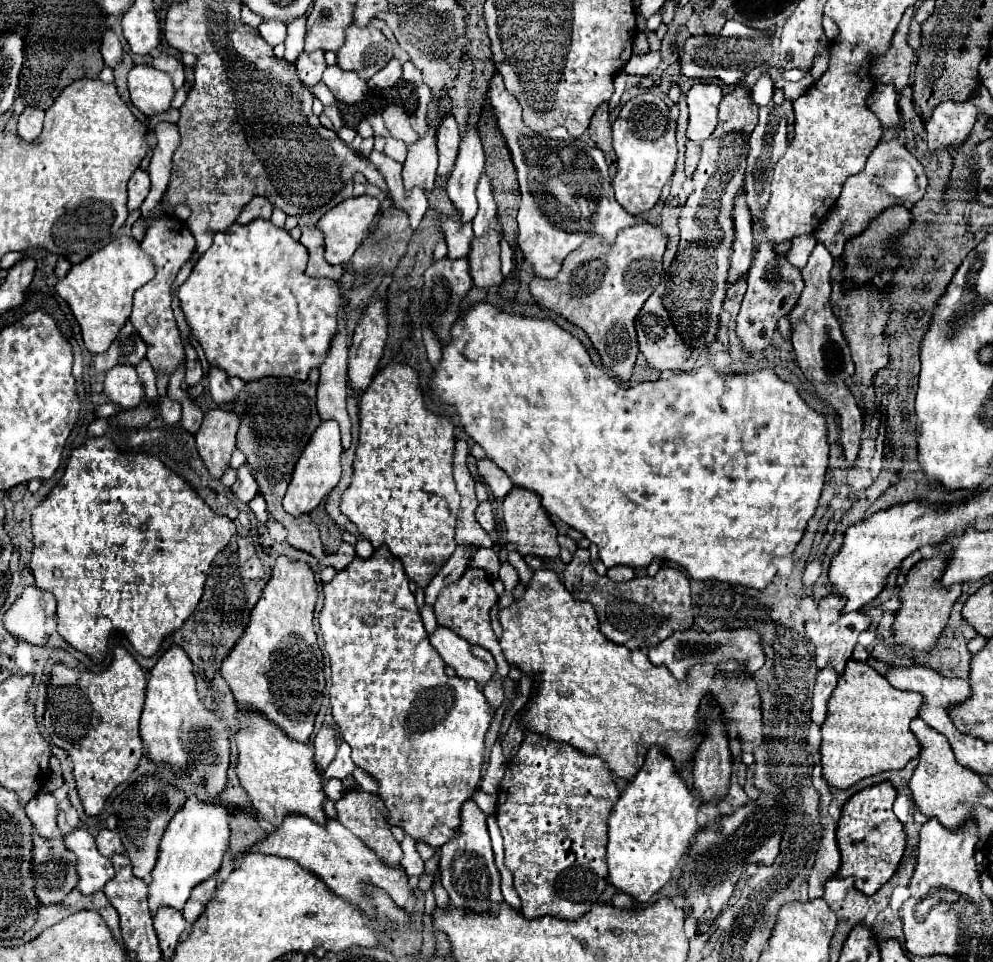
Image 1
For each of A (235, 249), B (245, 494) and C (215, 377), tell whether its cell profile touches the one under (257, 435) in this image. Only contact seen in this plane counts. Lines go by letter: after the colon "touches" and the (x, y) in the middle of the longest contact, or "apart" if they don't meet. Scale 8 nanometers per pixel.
A: touches (284, 377)
B: touches (254, 476)
C: touches (239, 393)

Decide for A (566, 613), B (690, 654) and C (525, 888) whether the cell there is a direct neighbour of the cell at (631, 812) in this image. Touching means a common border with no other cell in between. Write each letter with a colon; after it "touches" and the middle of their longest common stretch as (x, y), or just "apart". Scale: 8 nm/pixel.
A: touches (644, 760)
B: apart
C: touches (606, 837)

